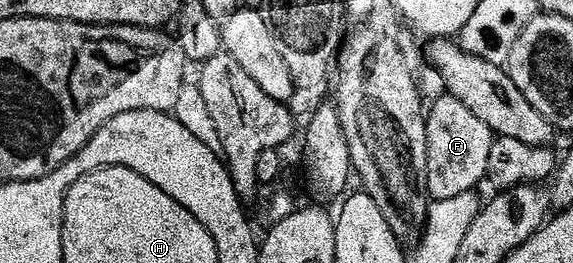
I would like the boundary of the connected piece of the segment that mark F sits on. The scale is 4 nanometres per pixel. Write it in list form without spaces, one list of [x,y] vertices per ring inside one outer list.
[[[442,95],[442,98],[435,103],[434,106],[429,106],[428,116],[426,117],[426,171],[424,174],[424,189],[427,194],[435,201],[443,201],[444,199],[456,199],[456,195],[464,195],[465,193],[473,193],[479,187],[478,184],[486,181],[486,172],[488,171],[489,156],[492,155],[493,145],[496,142],[496,134],[493,129],[489,129],[487,125],[480,119],[476,119],[476,115],[472,115],[470,111],[462,103],[457,101],[455,97]]]

